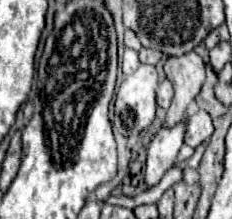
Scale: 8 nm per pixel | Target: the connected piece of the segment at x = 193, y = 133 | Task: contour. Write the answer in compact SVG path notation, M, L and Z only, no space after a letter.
M197 110L195 114L189 116L187 122L187 132L185 132L185 144L189 146L199 146L205 140L209 140L213 134L213 124L211 124L211 116L203 110Z

